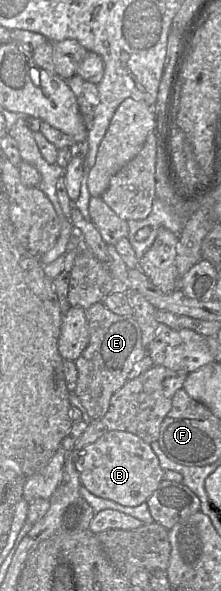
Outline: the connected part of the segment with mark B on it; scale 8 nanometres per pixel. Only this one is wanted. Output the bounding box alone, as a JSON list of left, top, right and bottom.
[75,431,164,506]

